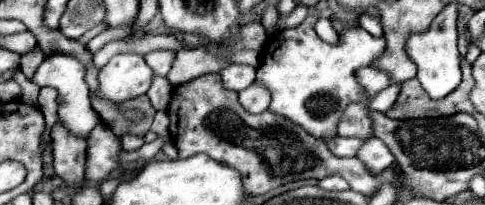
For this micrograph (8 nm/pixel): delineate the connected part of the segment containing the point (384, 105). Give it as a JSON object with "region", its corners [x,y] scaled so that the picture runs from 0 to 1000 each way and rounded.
{"region":[[[806,410],[802,429],[786,439],[786,449],[765,488],[761,527],[765,527],[765,537],[781,537],[781,546],[798,546],[798,537],[814,507],[823,449],[827,449],[827,420],[823,420],[823,410]]]}

